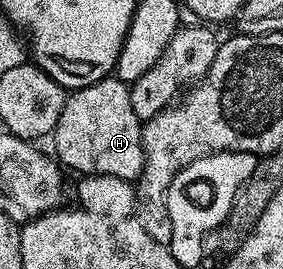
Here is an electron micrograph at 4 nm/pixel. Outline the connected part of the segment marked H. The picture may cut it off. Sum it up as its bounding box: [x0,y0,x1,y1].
[50,75,144,182]

